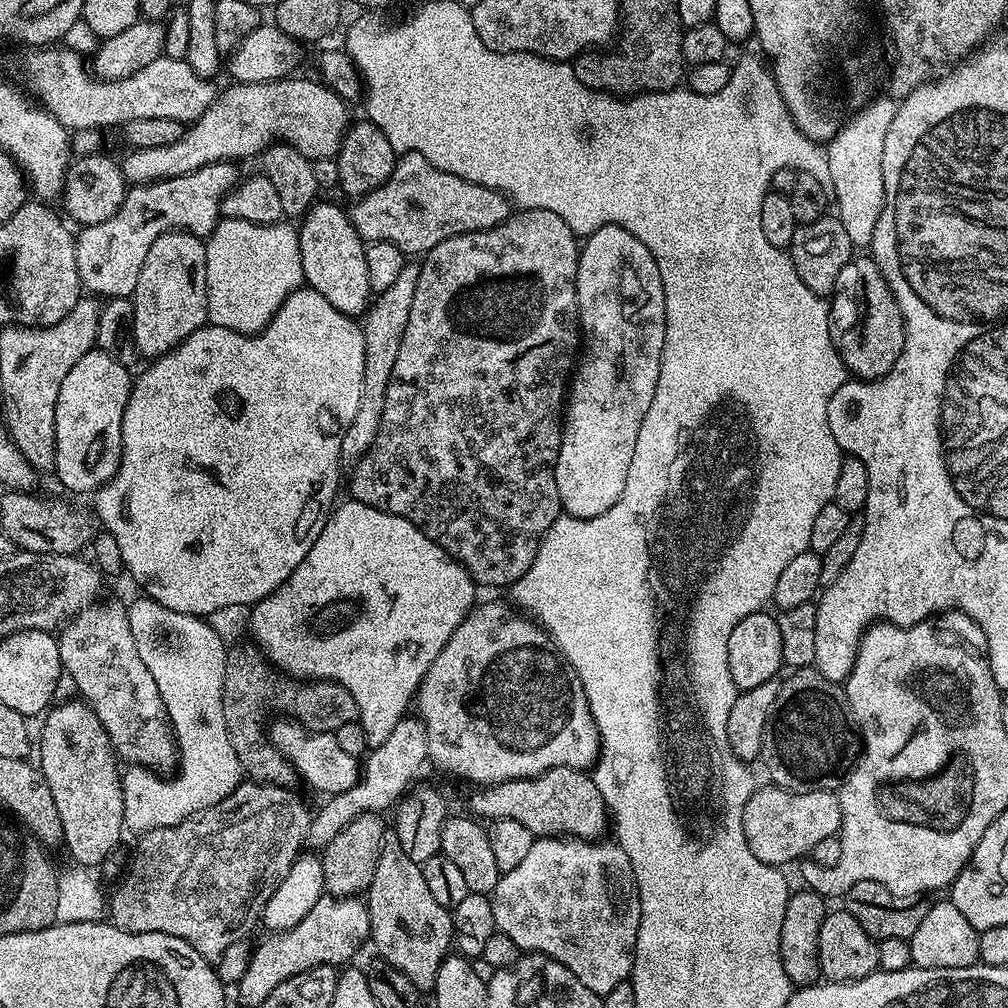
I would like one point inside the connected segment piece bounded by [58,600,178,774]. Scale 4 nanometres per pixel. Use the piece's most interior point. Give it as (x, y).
(97, 650)

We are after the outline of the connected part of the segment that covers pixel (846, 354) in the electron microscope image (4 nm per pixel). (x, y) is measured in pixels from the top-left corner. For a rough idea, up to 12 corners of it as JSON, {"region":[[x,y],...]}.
{"region":[[871,255],[830,296],[832,341],[861,381],[898,362],[904,319]]}

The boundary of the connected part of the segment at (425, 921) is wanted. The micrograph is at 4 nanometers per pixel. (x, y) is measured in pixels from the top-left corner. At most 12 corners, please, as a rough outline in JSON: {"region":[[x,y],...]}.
{"region":[[395,834],[366,903],[379,959],[431,993],[452,914]]}

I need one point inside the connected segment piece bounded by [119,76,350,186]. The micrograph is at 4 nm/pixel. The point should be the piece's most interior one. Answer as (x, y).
(245, 119)

